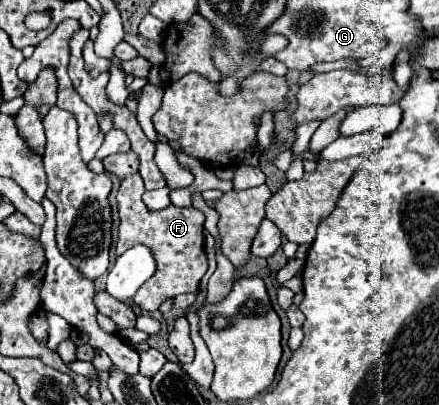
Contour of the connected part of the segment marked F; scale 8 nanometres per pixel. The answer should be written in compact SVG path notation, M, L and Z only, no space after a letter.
M131 174L121 180L121 186L117 190L117 212L121 222L115 250L129 250L137 244L145 244L153 252L157 270L149 278L149 282L139 288L133 298L133 306L143 312L155 312L165 300L185 292L195 292L199 288L199 280L207 272L207 256L203 250L205 216L193 206L177 208L171 204L163 210L149 210L141 200L141 192L145 192L145 186L139 174Z

